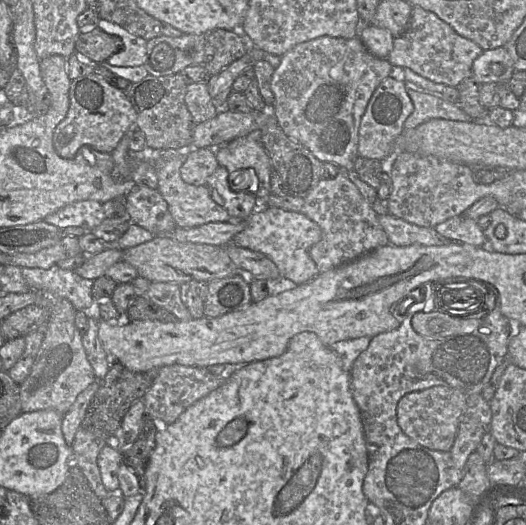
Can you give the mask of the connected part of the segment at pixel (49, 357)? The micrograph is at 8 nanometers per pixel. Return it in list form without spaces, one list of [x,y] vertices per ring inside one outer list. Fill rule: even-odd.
[[[53,298],[41,347],[29,375],[19,385],[23,413],[44,409],[66,413],[77,396],[97,380],[83,348],[82,336],[75,326],[76,311],[69,300]]]

